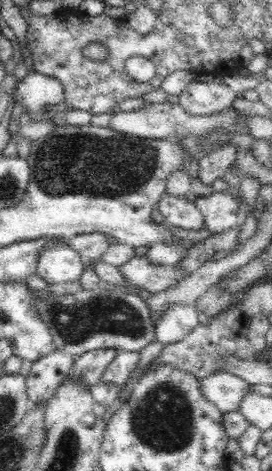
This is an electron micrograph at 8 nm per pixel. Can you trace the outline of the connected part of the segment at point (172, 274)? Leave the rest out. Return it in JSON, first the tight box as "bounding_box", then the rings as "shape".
{"bounding_box":[118,252,186,296],"shape":[[[143,252],[138,253],[128,263],[120,265],[118,271],[122,274],[127,285],[131,285],[135,289],[143,289],[150,296],[186,277],[176,266],[150,264]]]}

